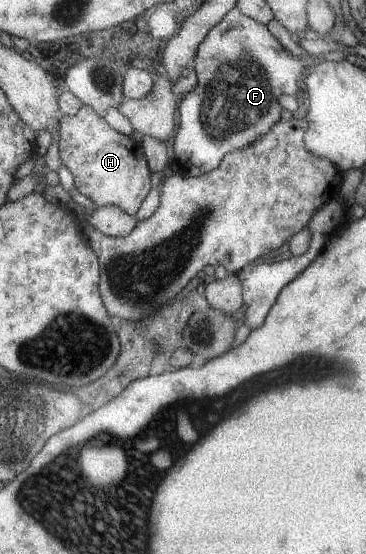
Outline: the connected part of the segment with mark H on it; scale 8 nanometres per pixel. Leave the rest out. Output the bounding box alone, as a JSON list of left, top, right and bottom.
[59,105,152,215]

